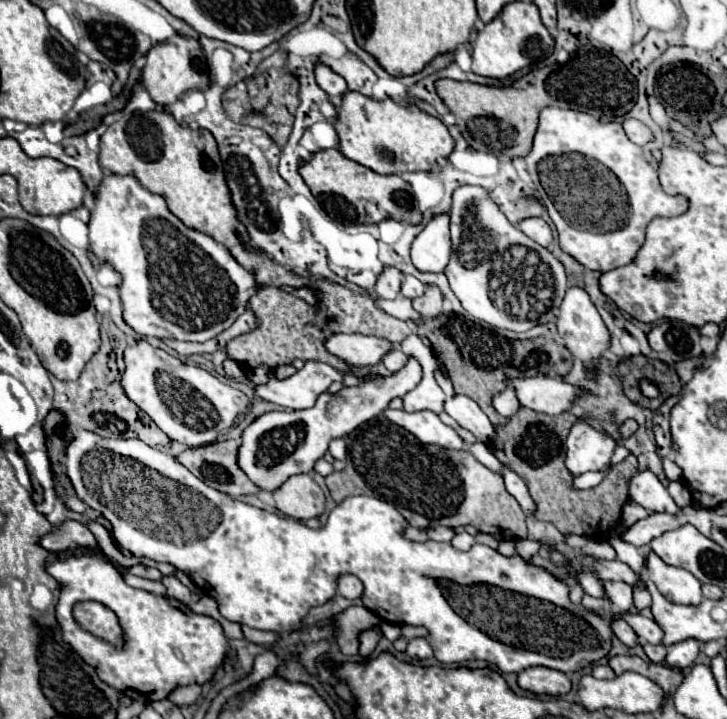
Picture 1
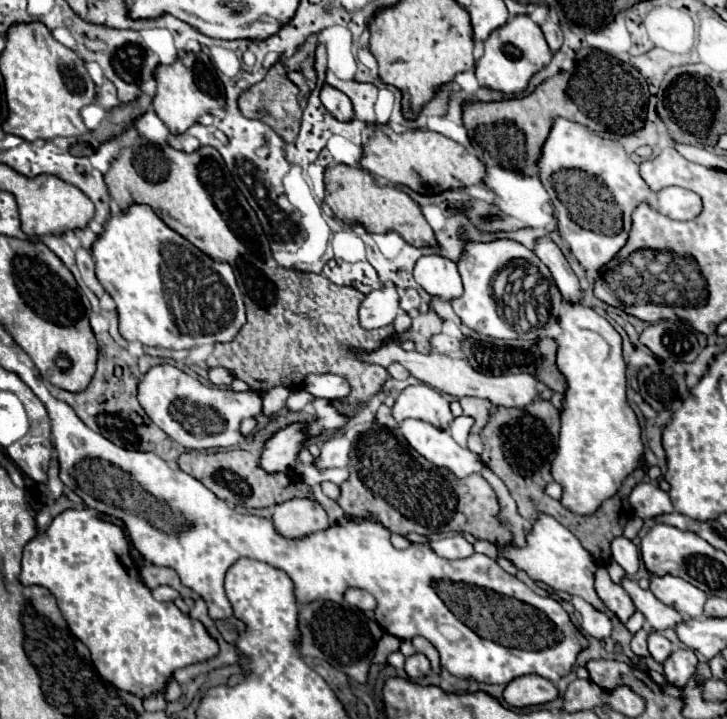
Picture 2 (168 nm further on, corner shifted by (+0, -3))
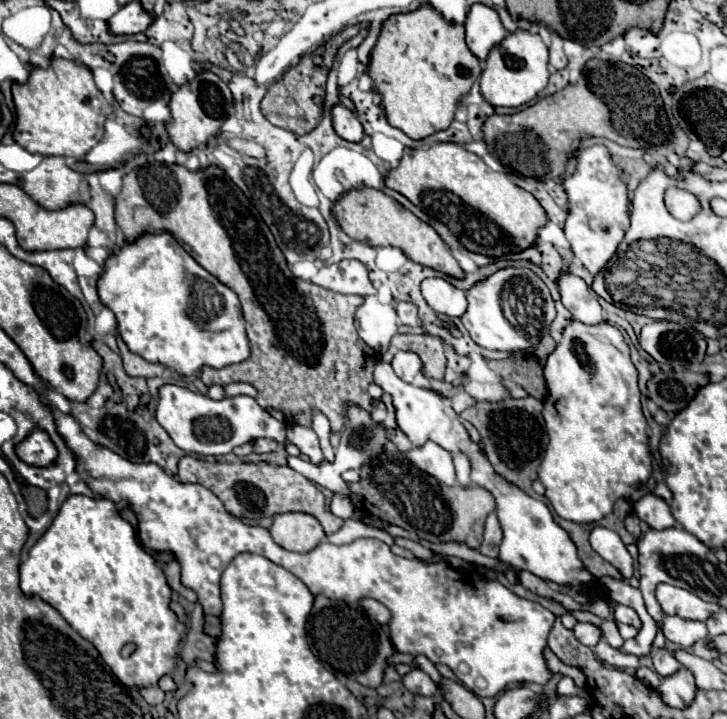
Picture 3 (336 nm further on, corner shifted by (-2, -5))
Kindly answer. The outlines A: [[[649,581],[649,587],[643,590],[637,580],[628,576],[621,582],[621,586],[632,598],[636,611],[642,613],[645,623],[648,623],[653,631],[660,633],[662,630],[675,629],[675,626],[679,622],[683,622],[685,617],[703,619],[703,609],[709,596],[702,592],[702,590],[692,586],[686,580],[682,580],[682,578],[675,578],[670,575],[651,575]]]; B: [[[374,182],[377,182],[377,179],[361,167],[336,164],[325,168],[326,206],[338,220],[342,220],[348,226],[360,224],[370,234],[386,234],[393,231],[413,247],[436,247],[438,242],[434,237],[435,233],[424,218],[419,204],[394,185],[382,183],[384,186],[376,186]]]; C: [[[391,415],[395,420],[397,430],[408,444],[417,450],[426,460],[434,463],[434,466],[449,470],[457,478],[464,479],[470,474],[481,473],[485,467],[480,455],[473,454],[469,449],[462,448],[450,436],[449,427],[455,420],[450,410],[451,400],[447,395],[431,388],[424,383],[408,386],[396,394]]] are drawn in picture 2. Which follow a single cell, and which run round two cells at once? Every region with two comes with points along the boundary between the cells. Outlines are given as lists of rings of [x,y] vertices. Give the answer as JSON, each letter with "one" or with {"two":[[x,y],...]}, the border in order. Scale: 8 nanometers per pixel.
{"A":{"two":[[648,587],[661,601],[685,616]]},"B":"one","C":{"two":[[397,426],[404,419],[411,417],[427,421],[440,429],[448,429]]}}

